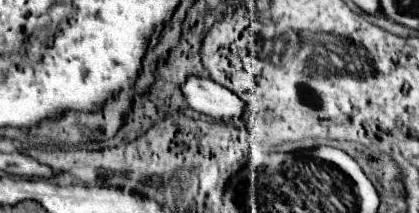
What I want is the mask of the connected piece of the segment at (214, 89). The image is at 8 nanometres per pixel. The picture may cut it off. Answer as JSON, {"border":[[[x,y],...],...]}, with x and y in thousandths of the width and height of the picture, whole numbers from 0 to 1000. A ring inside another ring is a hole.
{"border":[[[446,357],[446,376],[432,394],[432,432],[461,516],[484,526],[513,563],[566,554],[585,526],[580,469],[504,366]]]}

